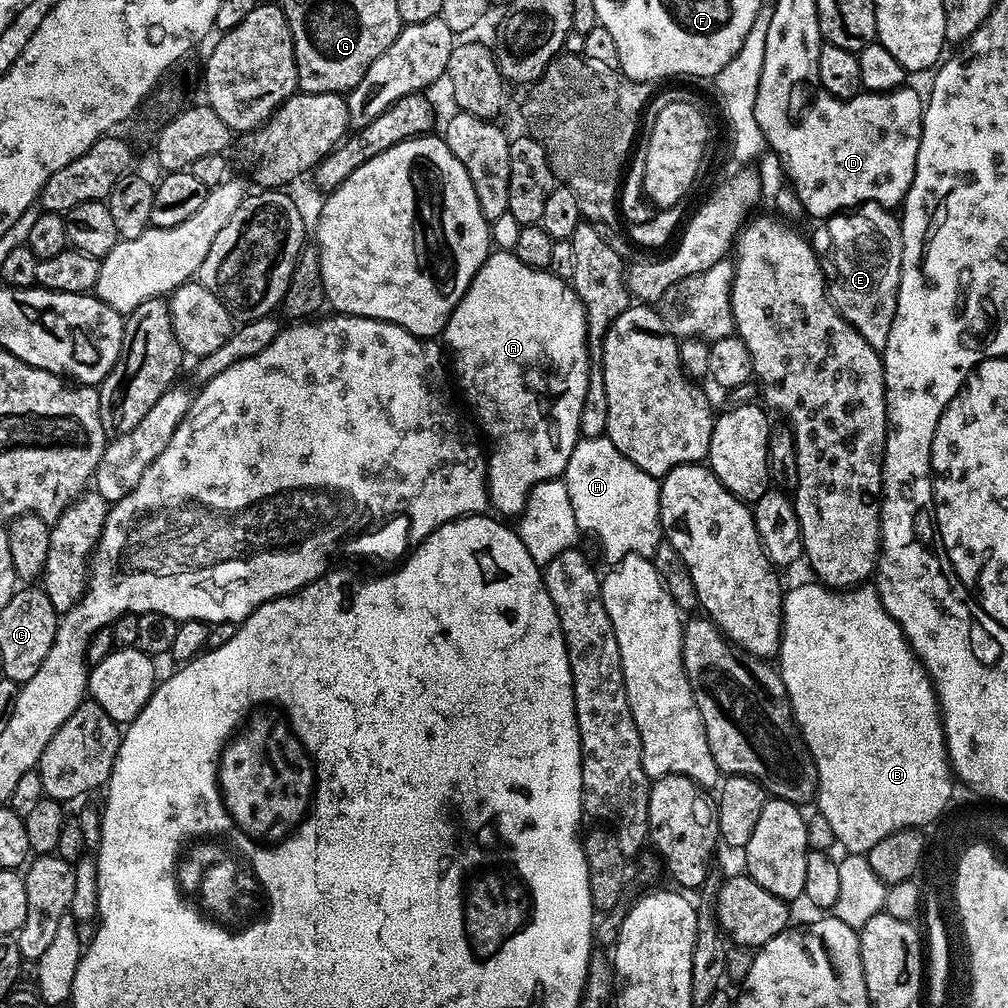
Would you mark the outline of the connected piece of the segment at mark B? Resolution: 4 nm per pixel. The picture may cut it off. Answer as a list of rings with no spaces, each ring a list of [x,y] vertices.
[[[819,582],[812,584],[796,584],[784,592],[784,625],[780,628],[780,650],[778,653],[778,671],[788,691],[788,701],[792,707],[792,716],[800,729],[800,736],[814,758],[814,766],[818,774],[818,786],[814,803],[826,814],[826,819],[834,829],[836,844],[844,847],[849,853],[867,854],[874,845],[882,842],[886,834],[894,834],[894,830],[903,828],[923,829],[931,826],[939,816],[946,812],[952,800],[952,784],[954,773],[948,763],[948,747],[944,737],[944,721],[940,718],[940,704],[936,700],[936,689],[924,668],[923,662],[914,654],[908,645],[904,631],[886,614],[886,606],[882,606],[882,598],[878,594],[875,583],[865,582],[854,588],[833,590],[825,588]]]

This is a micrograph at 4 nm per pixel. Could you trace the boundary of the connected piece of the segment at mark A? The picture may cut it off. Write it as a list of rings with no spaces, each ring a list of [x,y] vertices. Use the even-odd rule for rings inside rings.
[[[496,250],[482,262],[482,266],[474,274],[466,294],[462,294],[458,306],[450,314],[448,325],[444,327],[442,333],[442,344],[450,357],[451,367],[452,364],[456,367],[456,380],[460,383],[460,388],[464,391],[469,406],[476,411],[477,418],[484,423],[484,432],[488,435],[489,442],[492,443],[492,452],[490,448],[486,456],[488,462],[488,499],[491,507],[497,508],[501,512],[501,514],[499,513],[501,517],[519,517],[520,511],[526,506],[526,498],[532,487],[538,482],[563,477],[566,462],[570,462],[570,454],[574,454],[576,441],[581,439],[580,415],[582,414],[582,402],[586,398],[590,371],[590,365],[588,365],[590,345],[588,343],[588,323],[584,313],[584,304],[577,298],[569,281],[560,280],[547,270],[526,266],[516,257],[515,251]]]

